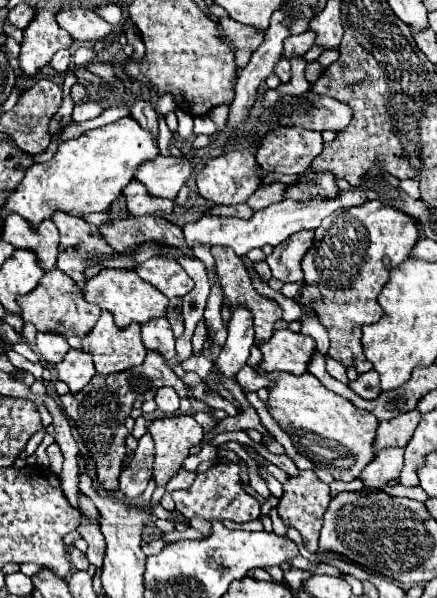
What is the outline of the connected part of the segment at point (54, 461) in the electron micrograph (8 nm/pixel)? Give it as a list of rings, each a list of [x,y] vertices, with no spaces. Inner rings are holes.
[[[52,443],[52,445],[46,449],[46,453],[48,453],[48,457],[50,457],[50,469],[58,475],[60,469],[62,469],[62,453],[60,453],[58,445]]]

